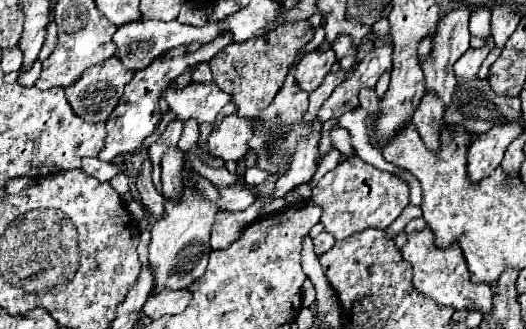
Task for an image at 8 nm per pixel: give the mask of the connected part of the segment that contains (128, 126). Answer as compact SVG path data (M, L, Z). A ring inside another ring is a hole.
M221 33L221 37L217 37L209 45L201 45L199 51L193 53L193 55L187 55L187 47L177 47L177 49L167 51L165 55L157 57L149 67L145 67L141 71L135 71L129 85L125 85L125 93L121 95L121 101L117 103L117 109L113 109L113 113L107 119L107 139L105 139L105 149L99 153L99 159L111 161L119 153L131 153L137 147L141 147L143 139L149 137L161 121L161 109L159 109L161 93L179 75L183 75L185 71L193 71L195 65L199 65L199 63L209 63L221 49L225 49L231 43L233 41L229 41L229 33Z

